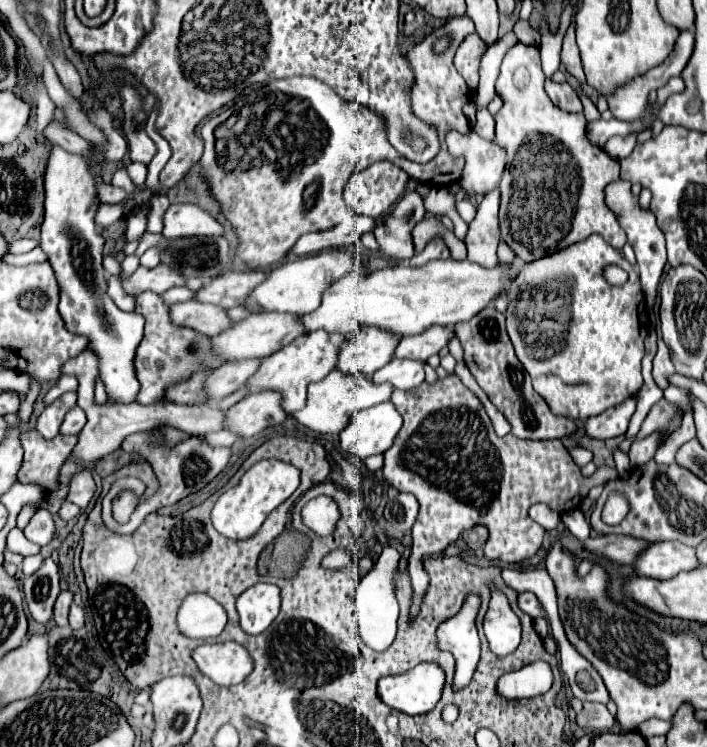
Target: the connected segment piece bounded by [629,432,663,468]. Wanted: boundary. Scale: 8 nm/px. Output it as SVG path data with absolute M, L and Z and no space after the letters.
M659 432L659 434L649 434L649 436L643 438L643 440L635 440L635 442L631 444L631 450L629 450L631 466L637 468L637 466L645 464L647 460L651 460L653 454L655 454L655 450L657 450L657 446L659 446L659 440L661 440L661 438L663 438L663 432Z

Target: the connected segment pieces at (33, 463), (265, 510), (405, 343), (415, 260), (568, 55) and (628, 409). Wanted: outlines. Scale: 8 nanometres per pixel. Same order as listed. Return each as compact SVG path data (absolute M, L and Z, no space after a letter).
M27 430L21 434L21 442L25 448L25 458L17 480L21 484L39 482L45 492L51 492L57 486L61 464L77 444L77 436L57 434L55 438L45 440L37 434L37 430Z
M263 460L261 464L251 466L239 486L233 486L221 495L215 504L215 513L211 513L212 524L219 534L231 540L245 540L257 534L265 518L273 508L283 504L299 486L299 470L281 460Z
M431 326L421 334L403 338L397 344L393 358L411 358L411 360L425 362L429 356L439 354L439 350L447 346L451 336L453 336L453 330L447 330L443 326Z
M433 238L419 254L415 254L409 262L411 266L423 266L427 264L429 260L437 260L437 258L449 258L449 248L447 244L443 242L443 238Z
M571 22L571 26L565 32L563 48L561 48L561 62L565 64L565 68L571 76L575 76L581 84L585 84L585 74L583 74L583 66L581 66L581 58L579 58L579 48L575 44L575 22Z
M627 398L625 402L611 406L609 410L601 412L599 416L585 420L585 432L597 440L623 436L627 432L629 418L633 412L635 412L635 398Z

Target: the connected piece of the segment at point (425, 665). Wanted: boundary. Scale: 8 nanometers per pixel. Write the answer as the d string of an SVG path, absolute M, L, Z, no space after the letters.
M421 662L401 676L379 680L379 698L393 710L425 714L435 708L445 686L445 674L437 662Z

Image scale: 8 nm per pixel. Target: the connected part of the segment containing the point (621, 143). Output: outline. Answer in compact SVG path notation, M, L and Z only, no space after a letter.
M627 134L627 136L617 136L617 138L609 138L607 146L603 148L603 152L607 156L611 156L613 160L623 160L637 144L637 134Z

